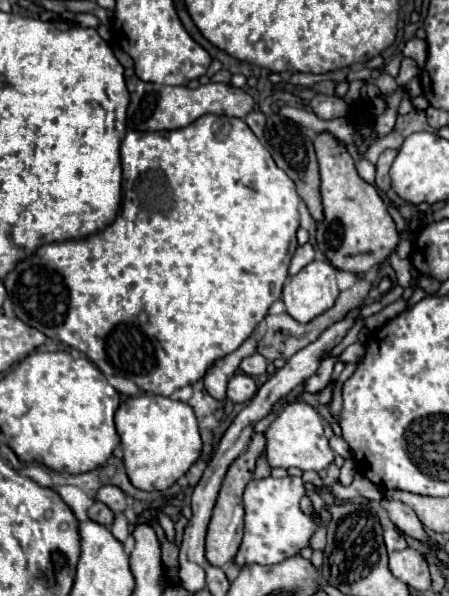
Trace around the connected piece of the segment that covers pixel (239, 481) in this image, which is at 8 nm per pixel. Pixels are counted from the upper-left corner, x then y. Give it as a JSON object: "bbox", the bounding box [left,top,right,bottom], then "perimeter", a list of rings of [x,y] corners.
{"bbox":[206,433,266,567],"perimeter":[[[254,433],[248,449],[230,465],[230,469],[228,469],[228,473],[224,477],[224,483],[222,483],[222,489],[220,489],[220,495],[218,495],[218,501],[216,501],[216,507],[214,507],[210,525],[208,525],[208,535],[206,535],[206,559],[212,565],[216,565],[216,567],[222,567],[224,563],[232,561],[234,555],[236,555],[236,551],[238,551],[238,547],[240,547],[242,531],[244,531],[242,493],[244,493],[248,481],[252,479],[256,459],[264,453],[264,447],[266,447],[264,433]]]}

